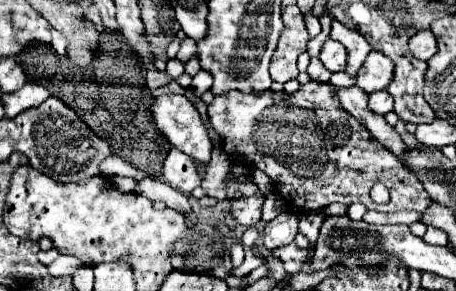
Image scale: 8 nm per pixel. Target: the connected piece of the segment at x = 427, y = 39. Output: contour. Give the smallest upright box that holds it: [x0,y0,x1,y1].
[409,31,437,61]

